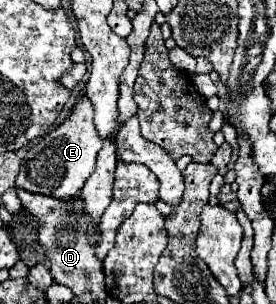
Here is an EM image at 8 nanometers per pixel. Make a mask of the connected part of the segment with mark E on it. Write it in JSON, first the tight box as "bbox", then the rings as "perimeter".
{"bbox":[17,94,101,200],"perimeter":[[[83,94],[65,122],[25,154],[25,158],[21,160],[21,172],[17,176],[17,188],[59,200],[77,198],[85,180],[91,176],[97,152],[101,150],[101,138],[97,134],[97,128],[93,126],[93,112],[95,110],[91,100]]]}

